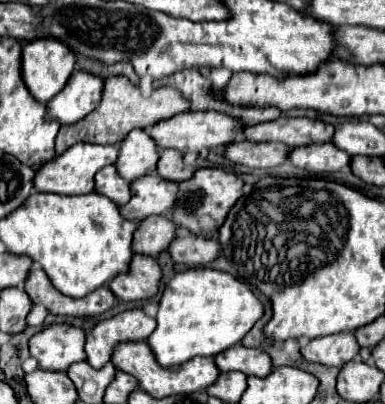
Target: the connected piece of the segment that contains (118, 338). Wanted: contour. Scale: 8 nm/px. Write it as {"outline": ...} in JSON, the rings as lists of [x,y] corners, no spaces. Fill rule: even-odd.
{"outline":[[[129,309],[107,321],[101,321],[85,343],[87,363],[95,369],[101,369],[111,361],[115,345],[125,341],[145,341],[153,329],[155,319],[147,317],[141,309]]]}

